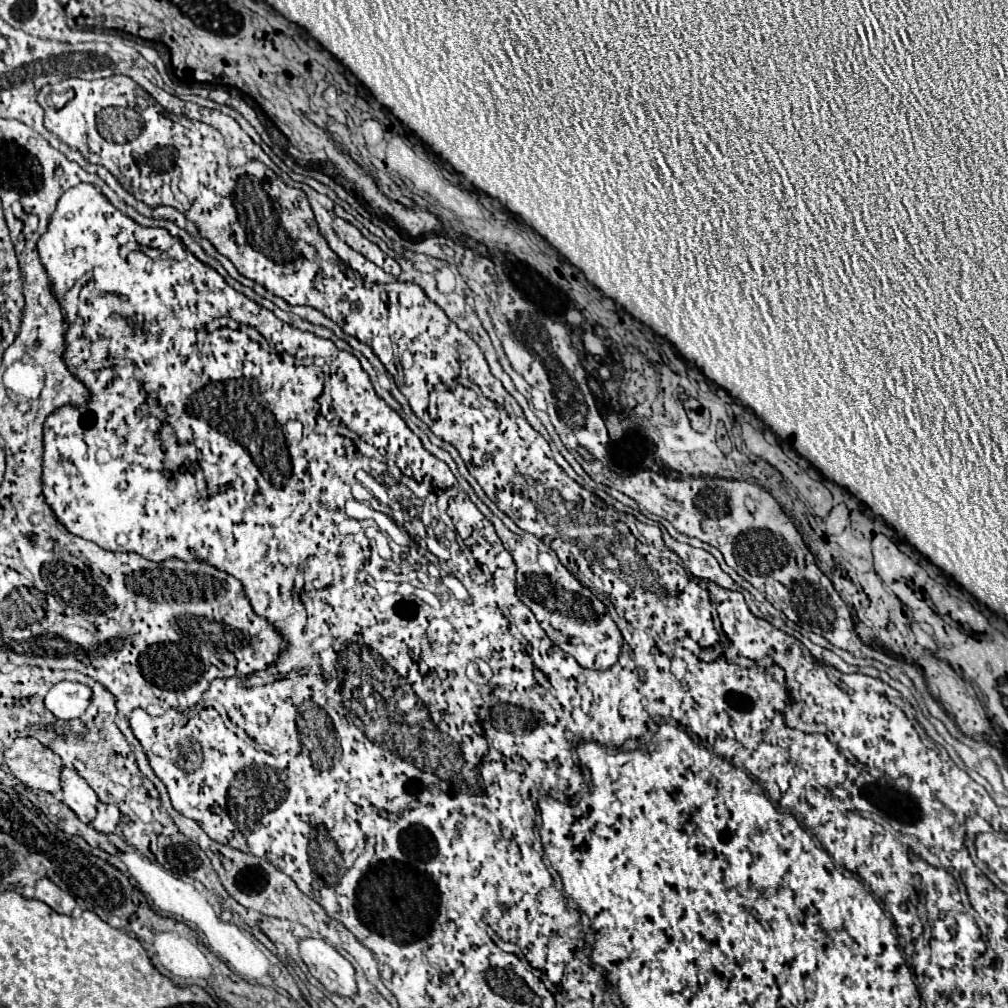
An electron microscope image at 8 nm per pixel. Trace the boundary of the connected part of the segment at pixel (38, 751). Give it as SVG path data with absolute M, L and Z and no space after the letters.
M33 737L17 739L5 751L5 763L11 773L33 791L61 791L61 757Z

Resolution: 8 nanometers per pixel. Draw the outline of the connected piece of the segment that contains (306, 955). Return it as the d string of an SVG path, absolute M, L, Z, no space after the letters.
M303 939L299 943L299 951L311 975L321 981L329 993L339 997L355 997L355 969L333 945L323 939Z

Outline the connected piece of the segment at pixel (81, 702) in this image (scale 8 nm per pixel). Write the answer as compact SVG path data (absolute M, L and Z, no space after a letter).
M61 681L61 683L53 685L51 691L47 693L45 707L57 719L75 719L87 711L91 697L93 697L93 693L87 685Z

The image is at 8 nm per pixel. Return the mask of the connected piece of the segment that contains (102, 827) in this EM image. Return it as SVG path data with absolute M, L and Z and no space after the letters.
M99 803L97 805L97 817L91 821L91 825L99 833L113 833L117 829L119 821L121 821L121 811L115 805Z

